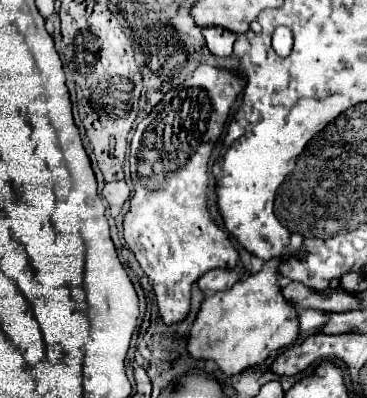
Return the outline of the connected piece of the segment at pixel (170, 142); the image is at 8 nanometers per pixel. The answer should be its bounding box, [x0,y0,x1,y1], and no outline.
[124,65,244,325]

